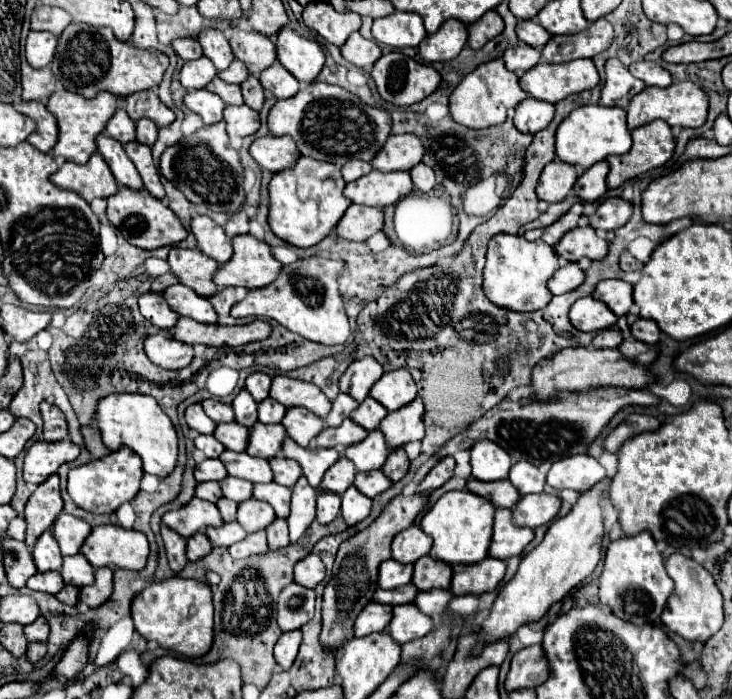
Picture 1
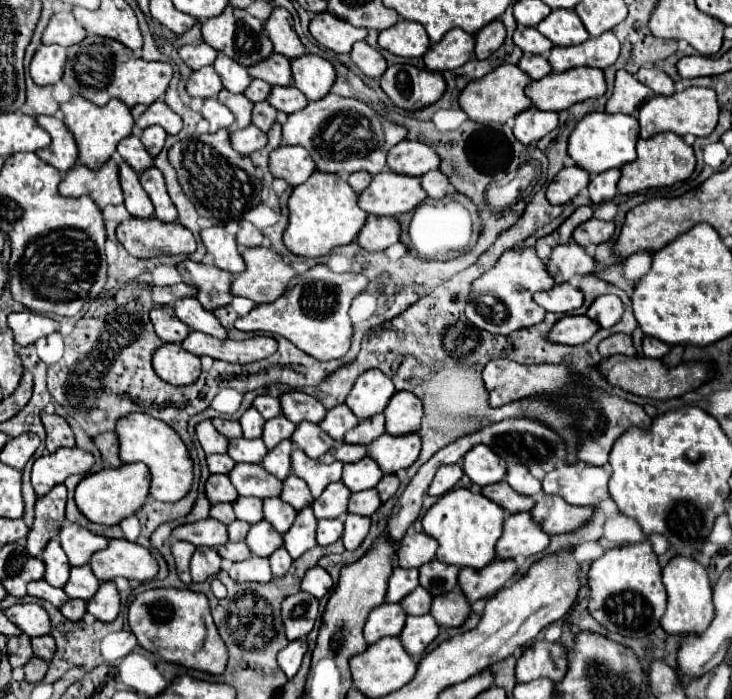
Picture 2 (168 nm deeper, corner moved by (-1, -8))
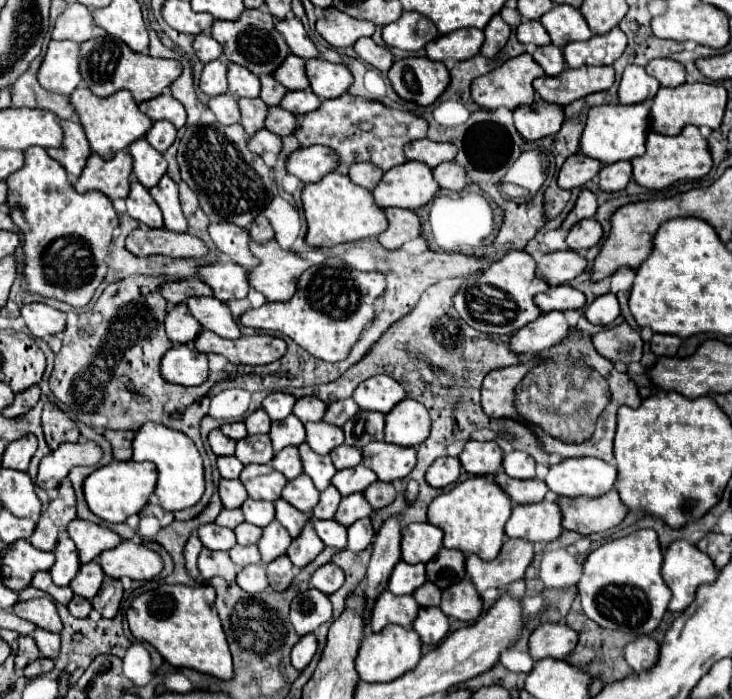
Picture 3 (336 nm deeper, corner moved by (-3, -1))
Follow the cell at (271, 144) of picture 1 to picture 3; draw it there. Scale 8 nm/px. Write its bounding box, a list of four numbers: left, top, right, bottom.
[285,146,337,182]

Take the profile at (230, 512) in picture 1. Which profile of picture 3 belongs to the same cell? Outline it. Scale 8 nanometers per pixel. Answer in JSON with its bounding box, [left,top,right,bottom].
[235,522,261,544]

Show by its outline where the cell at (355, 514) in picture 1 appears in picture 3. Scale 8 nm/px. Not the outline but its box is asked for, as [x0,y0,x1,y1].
[347,518,373,552]

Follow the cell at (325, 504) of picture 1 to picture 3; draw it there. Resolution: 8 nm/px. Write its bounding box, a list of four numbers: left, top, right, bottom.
[313,520,347,550]

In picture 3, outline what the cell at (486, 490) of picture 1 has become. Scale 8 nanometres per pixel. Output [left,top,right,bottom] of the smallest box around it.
[495,472,547,504]

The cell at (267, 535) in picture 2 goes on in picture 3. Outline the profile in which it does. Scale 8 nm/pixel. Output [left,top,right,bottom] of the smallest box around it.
[257,520,291,564]

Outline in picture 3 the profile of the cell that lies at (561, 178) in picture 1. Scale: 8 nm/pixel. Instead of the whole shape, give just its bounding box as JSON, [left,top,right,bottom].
[557,152,601,190]

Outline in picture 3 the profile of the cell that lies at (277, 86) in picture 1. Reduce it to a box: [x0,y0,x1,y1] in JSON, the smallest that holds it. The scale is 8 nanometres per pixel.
[279,90,321,114]

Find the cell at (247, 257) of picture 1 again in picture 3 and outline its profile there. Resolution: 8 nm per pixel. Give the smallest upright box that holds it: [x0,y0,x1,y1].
[249,240,311,300]

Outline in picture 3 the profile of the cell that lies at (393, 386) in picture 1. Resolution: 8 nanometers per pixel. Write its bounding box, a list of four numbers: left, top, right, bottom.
[385,398,429,448]

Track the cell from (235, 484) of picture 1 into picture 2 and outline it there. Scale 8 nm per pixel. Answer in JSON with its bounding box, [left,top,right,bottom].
[233,497,263,525]

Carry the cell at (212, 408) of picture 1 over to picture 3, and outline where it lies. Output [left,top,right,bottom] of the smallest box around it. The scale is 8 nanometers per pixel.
[221,422,247,440]

